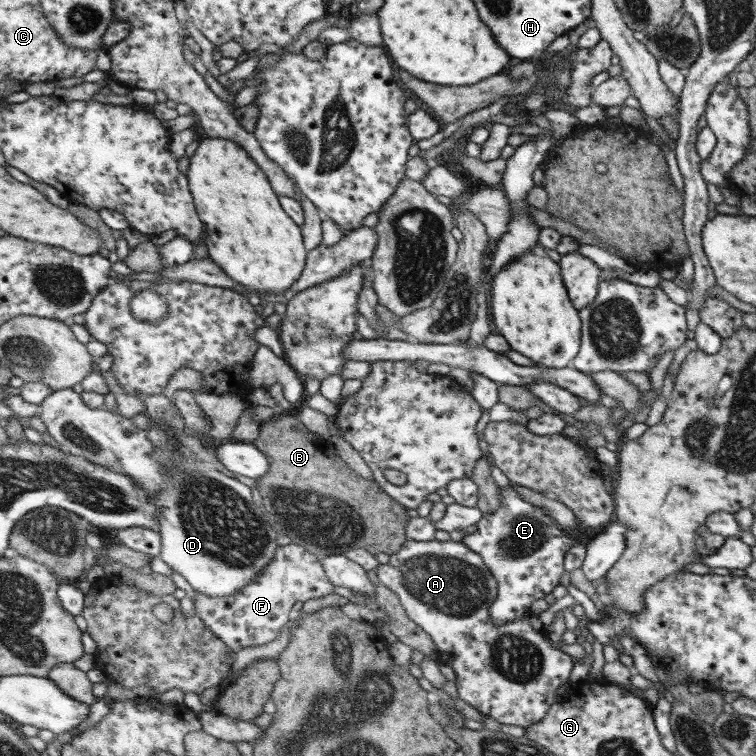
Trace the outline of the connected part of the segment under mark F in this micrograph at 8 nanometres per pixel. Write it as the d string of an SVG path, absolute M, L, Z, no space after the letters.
M290 543L279 546L276 558L267 566L266 571L247 584L242 591L233 596L205 596L195 591L193 602L197 616L224 642L238 653L247 647L257 647L274 642L281 628L294 615L295 602L307 602L313 598L323 598L335 590L335 583L325 571L322 558L307 551L305 547Z

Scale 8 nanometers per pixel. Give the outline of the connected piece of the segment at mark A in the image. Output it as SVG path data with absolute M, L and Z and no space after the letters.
M409 540L405 543L399 552L390 556L390 561L387 564L383 564L377 569L379 581L383 582L385 586L389 587L394 594L399 597L400 608L407 611L409 618L415 622L423 631L427 632L432 638L441 652L440 661L443 664L451 665L457 673L457 679L455 681L459 697L473 706L477 711L491 719L498 721L500 724L513 724L513 726L520 726L521 728L529 728L539 724L541 720L545 719L547 712L550 711L551 706L560 699L557 696L557 690L569 681L571 676L571 670L573 670L573 658L571 655L566 654L563 650L555 648L551 644L551 640L548 633L537 632L531 624L532 613L529 615L523 615L519 617L517 621L511 621L509 624L496 624L494 617L491 616L491 604L498 599L499 581L494 574L491 574L490 569L487 567L483 556L480 556L477 552L474 552L469 546L463 542L439 542L439 540L431 540L420 542L419 540Z

